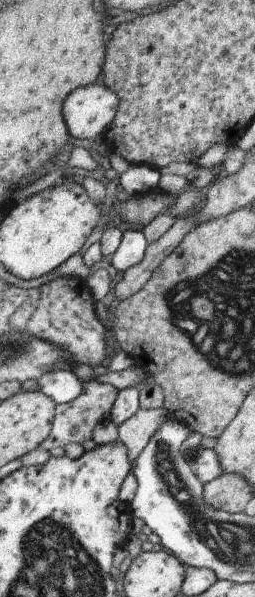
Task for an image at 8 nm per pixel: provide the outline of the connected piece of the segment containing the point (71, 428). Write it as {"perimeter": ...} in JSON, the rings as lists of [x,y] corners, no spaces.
{"perimeter":[[[87,364],[77,367],[76,373],[83,376],[82,380],[87,389],[79,399],[58,405],[57,417],[55,417],[55,423],[53,423],[53,431],[51,431],[49,439],[39,447],[40,450],[51,451],[55,447],[65,447],[69,443],[85,443],[85,441],[89,441],[93,437],[95,427],[99,423],[104,419],[111,418],[112,409],[117,401],[120,390],[111,384],[95,381],[95,375],[93,375],[95,372],[99,373],[100,371],[91,369]]]}

